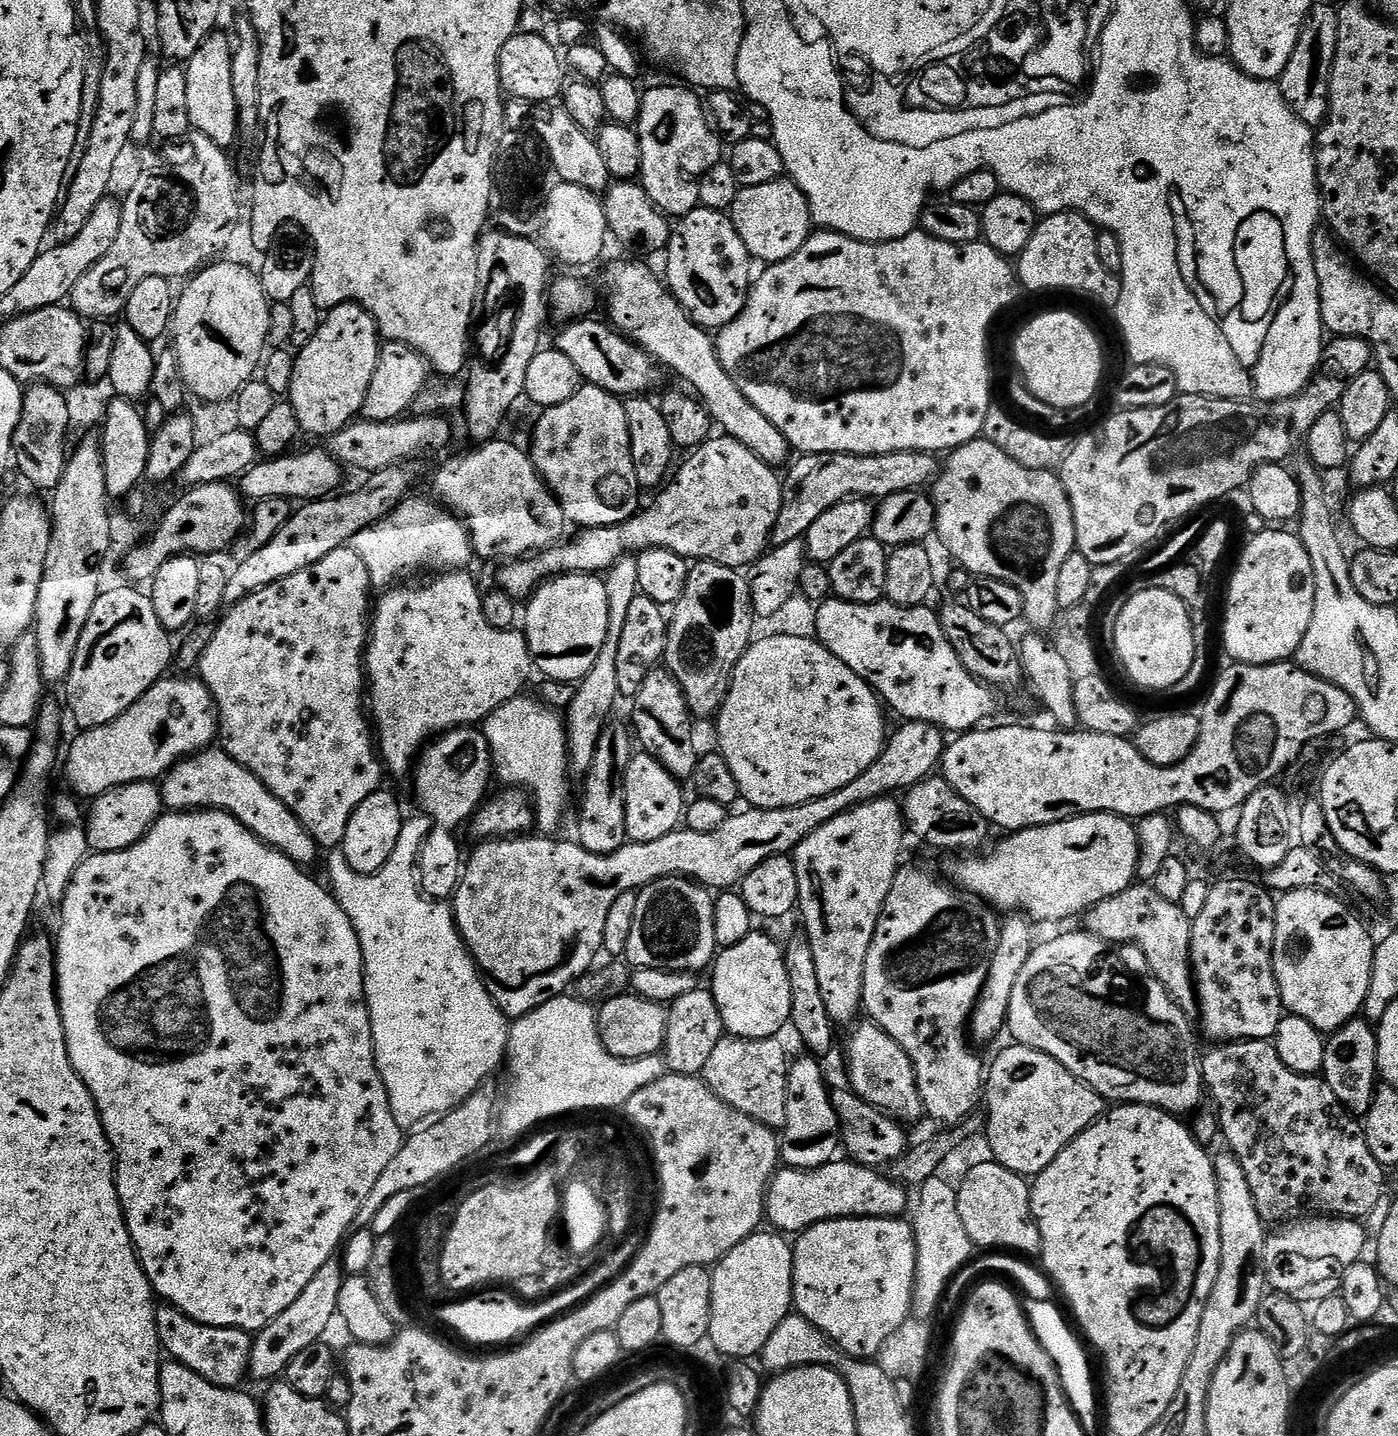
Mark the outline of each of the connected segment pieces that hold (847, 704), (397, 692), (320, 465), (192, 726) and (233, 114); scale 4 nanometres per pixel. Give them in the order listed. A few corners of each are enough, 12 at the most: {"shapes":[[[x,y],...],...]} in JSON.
{"shapes":[[[819,640],[749,644],[714,717],[753,808],[850,786],[875,688]],[[471,571],[392,586],[366,704],[387,775],[521,695],[523,631]],[[323,447],[261,459],[239,477],[248,502],[333,495],[346,472]],[[162,678],[79,733],[68,784],[95,798],[213,747],[199,678]],[[213,31],[186,61],[195,131],[222,149],[241,135],[232,48]]]}

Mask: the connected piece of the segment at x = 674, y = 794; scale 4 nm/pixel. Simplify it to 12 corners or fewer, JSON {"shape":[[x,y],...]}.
{"shape":[[649,752],[626,766],[631,843],[677,831],[681,781]]}

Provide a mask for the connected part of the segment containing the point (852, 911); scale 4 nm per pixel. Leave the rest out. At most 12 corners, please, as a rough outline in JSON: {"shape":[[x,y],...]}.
{"shape":[[896,798],[794,849],[798,916],[833,1024],[864,1003],[866,954],[901,867]]}

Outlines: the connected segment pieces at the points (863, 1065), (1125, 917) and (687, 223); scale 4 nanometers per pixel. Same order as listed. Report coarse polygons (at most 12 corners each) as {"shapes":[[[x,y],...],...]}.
{"shapes":[[[871,1022],[851,1029],[851,1090],[904,1126],[926,1113],[914,1062]],[[1147,883],[1098,902],[1087,931],[1135,942],[1149,973],[1197,1015],[1189,920]],[[728,212],[668,239],[666,283],[701,328],[738,318],[754,259]]]}

